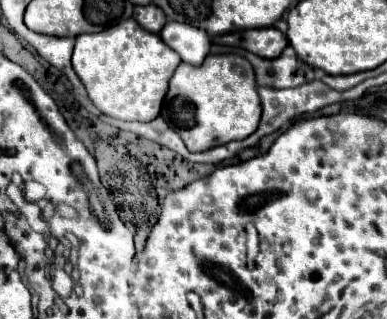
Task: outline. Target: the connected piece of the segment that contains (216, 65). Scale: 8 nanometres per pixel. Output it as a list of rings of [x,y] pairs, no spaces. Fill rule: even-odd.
[[[234,53],[208,55],[198,67],[180,63],[170,79],[170,89],[162,105],[162,117],[172,123],[192,153],[206,151],[228,141],[246,139],[258,129],[260,113],[262,107],[256,93],[254,69],[244,57]]]

